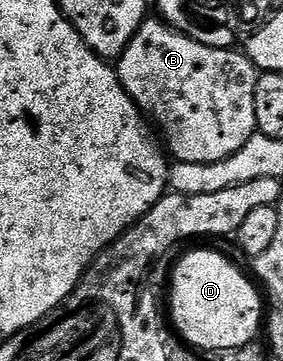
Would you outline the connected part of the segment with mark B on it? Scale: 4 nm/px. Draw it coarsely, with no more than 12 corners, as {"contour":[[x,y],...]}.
{"contour":[[159,17],[117,79],[177,163],[257,134],[258,72]]}

